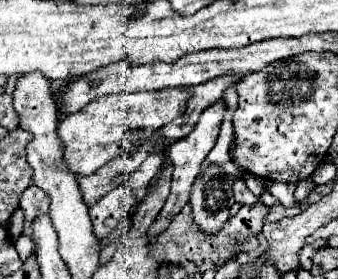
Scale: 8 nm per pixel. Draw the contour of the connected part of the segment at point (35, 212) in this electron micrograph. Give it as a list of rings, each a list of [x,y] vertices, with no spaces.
[[[28,186],[22,194],[20,200],[20,208],[26,212],[26,226],[24,226],[24,234],[32,234],[32,218],[42,216],[48,212],[50,208],[50,196],[46,192],[42,192],[38,186]]]

